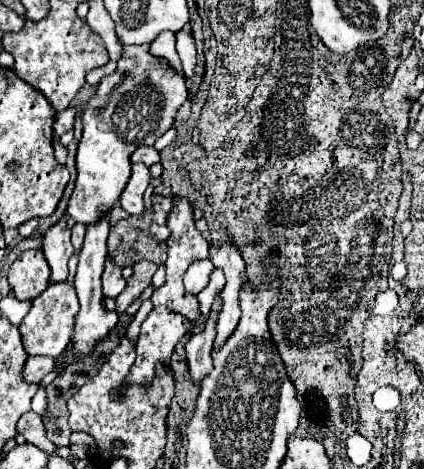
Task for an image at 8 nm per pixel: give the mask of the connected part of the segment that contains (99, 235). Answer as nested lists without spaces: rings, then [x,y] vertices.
[[[107,217],[101,219],[99,223],[93,223],[87,227],[87,235],[85,235],[85,243],[83,249],[79,251],[79,265],[77,265],[77,275],[75,275],[75,289],[77,289],[77,297],[79,297],[79,315],[77,315],[77,323],[75,323],[75,333],[73,333],[73,355],[71,357],[57,357],[55,359],[55,367],[59,367],[59,371],[63,371],[63,367],[67,363],[71,363],[77,355],[87,355],[93,351],[93,345],[103,339],[119,321],[119,315],[115,311],[105,311],[101,305],[101,273],[103,273],[103,265],[107,261],[107,235],[109,235],[109,223]]]

